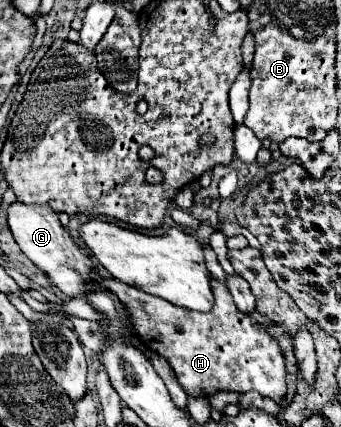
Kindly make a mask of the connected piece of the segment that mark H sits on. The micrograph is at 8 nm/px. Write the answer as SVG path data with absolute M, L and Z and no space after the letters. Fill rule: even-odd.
M97 277L97 283L119 297L119 301L131 313L133 327L141 343L169 361L179 385L187 395L207 397L217 391L259 391L263 397L269 397L275 403L285 397L285 361L277 341L271 339L269 333L255 323L255 319L235 307L227 287L217 279L213 279L215 305L209 313L187 311L117 279Z

